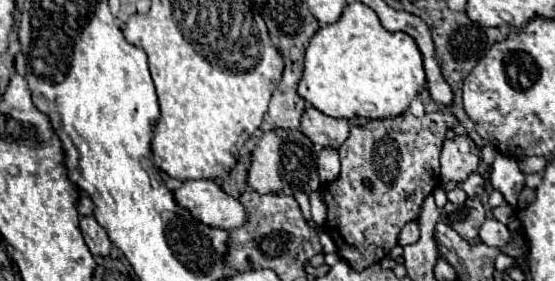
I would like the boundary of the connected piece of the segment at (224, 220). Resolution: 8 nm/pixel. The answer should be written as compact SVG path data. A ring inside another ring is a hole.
M186 180L174 190L178 206L184 206L198 222L212 228L232 230L246 222L244 206L220 190L212 180Z

